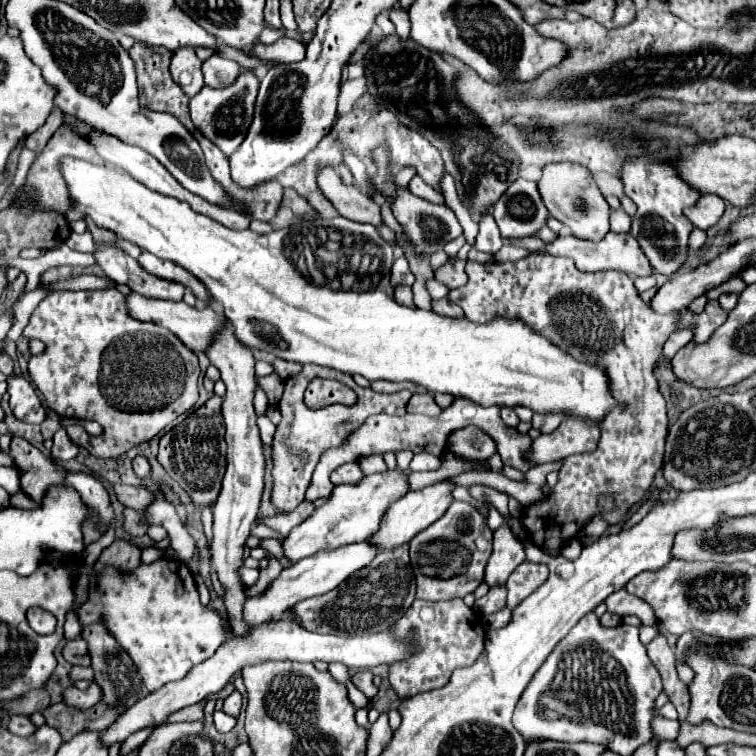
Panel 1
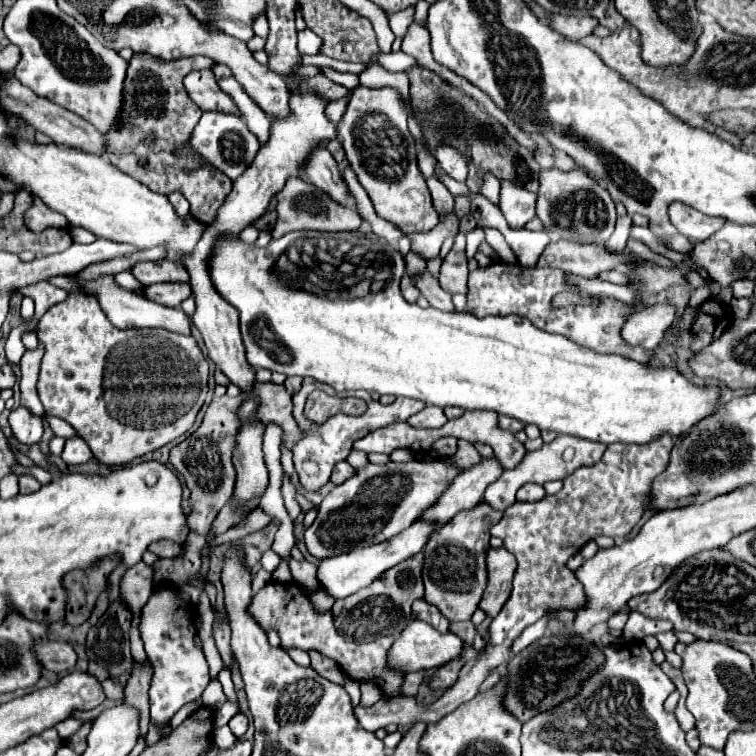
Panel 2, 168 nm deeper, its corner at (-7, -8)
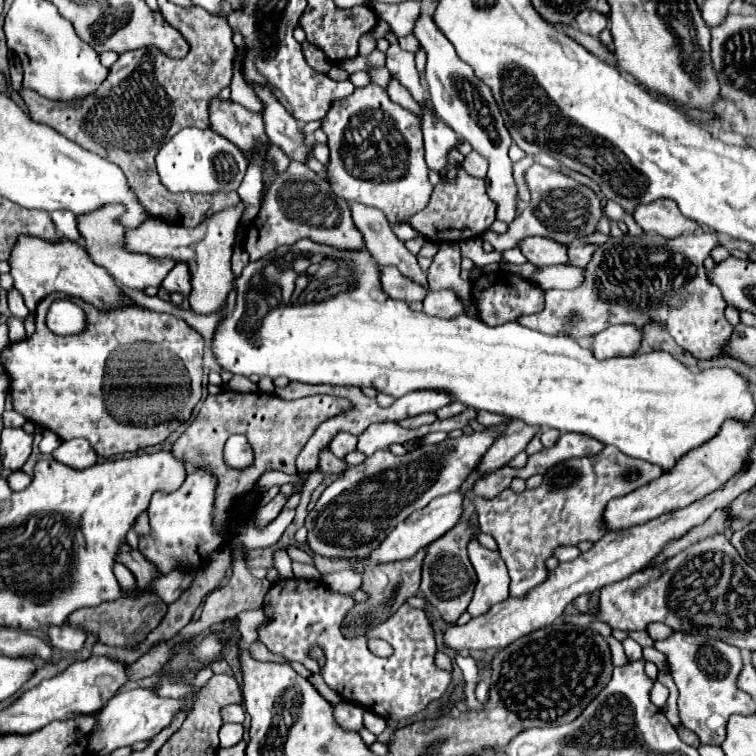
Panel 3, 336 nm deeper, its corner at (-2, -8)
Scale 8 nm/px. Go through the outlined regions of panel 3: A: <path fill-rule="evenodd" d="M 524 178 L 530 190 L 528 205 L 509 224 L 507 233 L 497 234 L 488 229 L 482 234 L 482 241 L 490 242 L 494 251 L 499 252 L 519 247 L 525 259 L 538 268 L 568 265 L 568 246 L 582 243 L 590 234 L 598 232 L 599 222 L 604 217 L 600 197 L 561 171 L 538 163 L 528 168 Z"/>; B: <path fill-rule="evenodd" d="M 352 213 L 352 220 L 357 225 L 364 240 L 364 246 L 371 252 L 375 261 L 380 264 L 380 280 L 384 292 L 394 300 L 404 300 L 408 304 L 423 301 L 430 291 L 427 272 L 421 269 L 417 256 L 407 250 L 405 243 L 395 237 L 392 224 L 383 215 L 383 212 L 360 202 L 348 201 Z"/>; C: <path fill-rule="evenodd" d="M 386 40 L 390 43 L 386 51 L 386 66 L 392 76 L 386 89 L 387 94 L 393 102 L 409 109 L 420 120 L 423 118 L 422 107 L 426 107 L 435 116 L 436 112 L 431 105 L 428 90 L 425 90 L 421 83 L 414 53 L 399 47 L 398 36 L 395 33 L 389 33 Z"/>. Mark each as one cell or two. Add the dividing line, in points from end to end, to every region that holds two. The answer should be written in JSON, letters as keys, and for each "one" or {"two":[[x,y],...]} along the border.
{"A":{"two":[[518,246],[523,239],[530,235],[550,237],[567,246]]},"B":{"two":[[380,265],[394,265],[406,277],[413,279],[427,291]]},"C":{"two":[[392,77],[409,92],[421,107]]}}

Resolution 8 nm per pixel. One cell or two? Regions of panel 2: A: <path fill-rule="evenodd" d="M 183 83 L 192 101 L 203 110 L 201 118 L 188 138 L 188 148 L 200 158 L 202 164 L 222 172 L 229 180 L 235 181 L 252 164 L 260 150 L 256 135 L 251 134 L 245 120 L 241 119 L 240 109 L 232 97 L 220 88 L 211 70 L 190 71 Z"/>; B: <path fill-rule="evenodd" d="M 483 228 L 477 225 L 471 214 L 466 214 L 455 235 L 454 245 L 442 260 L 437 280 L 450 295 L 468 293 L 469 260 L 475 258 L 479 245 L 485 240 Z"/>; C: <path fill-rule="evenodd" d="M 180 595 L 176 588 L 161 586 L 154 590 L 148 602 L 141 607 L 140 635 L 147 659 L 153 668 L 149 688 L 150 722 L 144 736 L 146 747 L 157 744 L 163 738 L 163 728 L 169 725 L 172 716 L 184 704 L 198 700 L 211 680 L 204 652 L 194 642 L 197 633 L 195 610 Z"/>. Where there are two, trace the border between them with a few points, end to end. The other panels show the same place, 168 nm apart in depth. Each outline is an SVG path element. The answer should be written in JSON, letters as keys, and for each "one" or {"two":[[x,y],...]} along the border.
{"A":{"two":[[203,112],[219,111],[235,114],[240,117]]},"B":{"two":[[477,225],[465,236],[464,250],[468,261]]},"C":"one"}

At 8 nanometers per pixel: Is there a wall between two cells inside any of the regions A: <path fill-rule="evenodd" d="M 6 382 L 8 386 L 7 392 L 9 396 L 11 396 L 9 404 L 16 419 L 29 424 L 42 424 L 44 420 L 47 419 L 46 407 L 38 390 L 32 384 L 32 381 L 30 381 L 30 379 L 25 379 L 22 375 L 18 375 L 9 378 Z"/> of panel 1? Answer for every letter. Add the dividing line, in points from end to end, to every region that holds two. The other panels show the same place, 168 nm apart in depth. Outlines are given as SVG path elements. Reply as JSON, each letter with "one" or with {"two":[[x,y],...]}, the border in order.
{"A":"one"}

